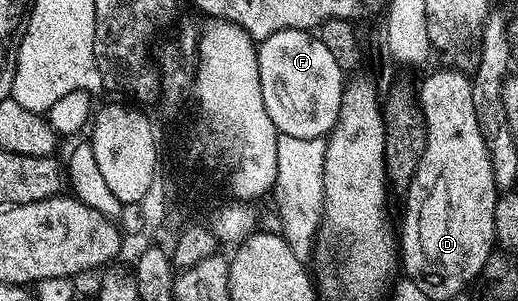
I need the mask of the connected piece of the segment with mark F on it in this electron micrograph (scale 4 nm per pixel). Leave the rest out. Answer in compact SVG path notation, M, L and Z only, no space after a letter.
M281 30L261 39L258 46L264 108L268 108L268 116L272 116L279 135L321 138L329 135L338 122L344 97L344 72L333 49L314 36L308 30Z

